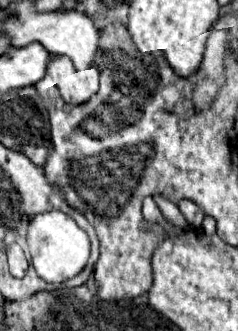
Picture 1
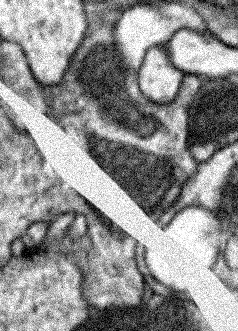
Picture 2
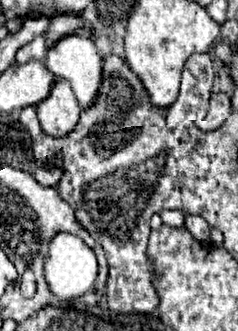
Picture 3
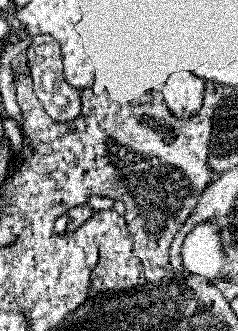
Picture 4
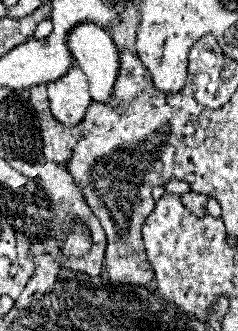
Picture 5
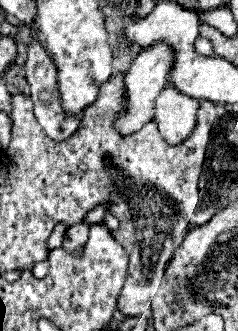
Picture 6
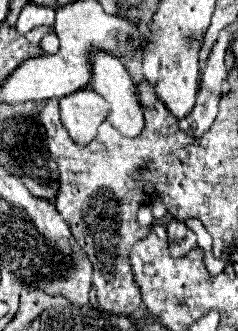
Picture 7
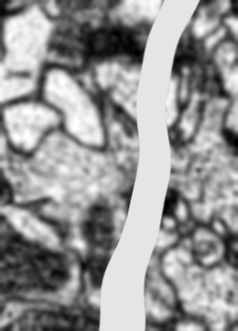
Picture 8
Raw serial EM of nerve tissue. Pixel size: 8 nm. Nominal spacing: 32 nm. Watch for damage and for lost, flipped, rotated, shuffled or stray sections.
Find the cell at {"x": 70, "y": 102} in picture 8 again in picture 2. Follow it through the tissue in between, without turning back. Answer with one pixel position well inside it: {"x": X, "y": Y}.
{"x": 143, "y": 27}

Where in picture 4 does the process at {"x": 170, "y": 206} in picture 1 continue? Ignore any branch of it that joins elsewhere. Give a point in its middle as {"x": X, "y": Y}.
{"x": 98, "y": 204}

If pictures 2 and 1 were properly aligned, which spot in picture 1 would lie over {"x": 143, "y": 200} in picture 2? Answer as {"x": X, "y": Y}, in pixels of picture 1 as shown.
{"x": 103, "y": 203}

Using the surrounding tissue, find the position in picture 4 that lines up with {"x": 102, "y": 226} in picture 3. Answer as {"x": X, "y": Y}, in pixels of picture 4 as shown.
{"x": 172, "y": 212}

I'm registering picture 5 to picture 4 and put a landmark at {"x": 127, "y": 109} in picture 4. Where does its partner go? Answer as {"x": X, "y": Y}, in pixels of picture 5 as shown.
{"x": 123, "y": 112}

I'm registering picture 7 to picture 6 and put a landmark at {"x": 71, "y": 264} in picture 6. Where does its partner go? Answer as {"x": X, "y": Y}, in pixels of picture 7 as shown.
{"x": 185, "y": 261}

